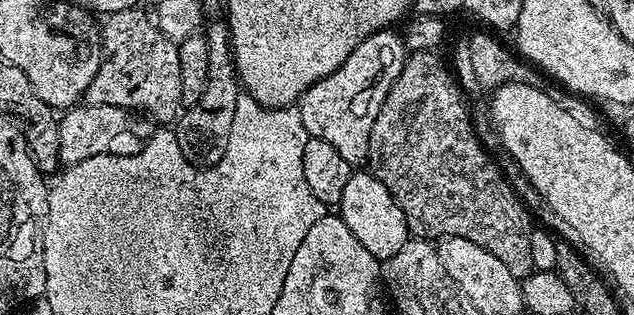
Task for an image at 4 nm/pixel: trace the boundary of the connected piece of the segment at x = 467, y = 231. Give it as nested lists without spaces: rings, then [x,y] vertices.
[[[434,51],[411,52],[405,66],[393,82],[370,138],[369,170],[393,194],[393,198],[407,219],[407,227],[419,238],[456,236],[477,242],[493,258],[501,258],[515,276],[526,278],[533,271],[533,258],[529,258],[529,238],[533,221],[527,208],[519,204],[519,196],[503,177],[495,160],[483,149],[475,128],[471,125],[471,112],[463,101],[463,92],[455,76],[442,64]]]

